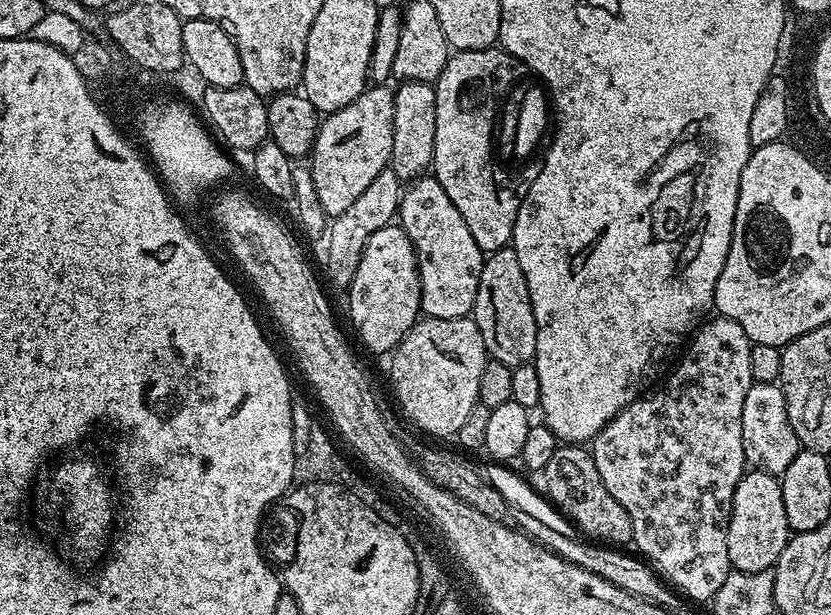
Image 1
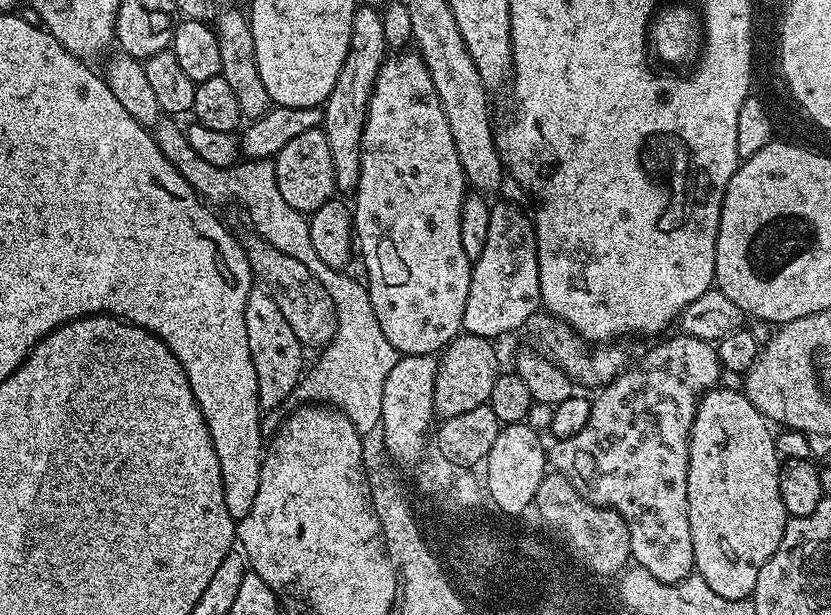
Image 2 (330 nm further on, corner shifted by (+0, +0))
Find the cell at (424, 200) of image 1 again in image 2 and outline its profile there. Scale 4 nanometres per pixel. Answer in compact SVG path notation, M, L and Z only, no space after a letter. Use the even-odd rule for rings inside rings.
M397 51L385 59L384 64L378 70L374 90L370 94L368 113L360 139L362 170L354 193L354 199L356 199L356 204L354 203L354 240L358 245L358 256L364 259L364 268L368 271L366 287L370 294L370 302L374 306L374 314L378 318L378 326L382 326L382 334L386 334L386 340L394 346L394 350L400 356L431 356L447 348L448 344L462 332L466 294L470 294L473 261L469 260L466 250L462 250L462 206L466 195L466 181L462 162L458 162L458 150L454 148L454 134L450 130L450 122L442 110L440 95L436 89L432 72L428 69L428 63L419 51L408 51Z

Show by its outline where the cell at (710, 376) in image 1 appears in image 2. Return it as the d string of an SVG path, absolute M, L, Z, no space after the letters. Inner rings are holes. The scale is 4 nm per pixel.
M675 334L656 344L640 361L605 384L592 400L592 417L574 438L556 440L550 448L550 464L572 483L574 490L592 504L612 508L628 524L632 560L654 578L667 584L693 575L694 542L690 542L690 510L686 502L688 439L696 418L696 405L720 384L720 355L710 340Z

